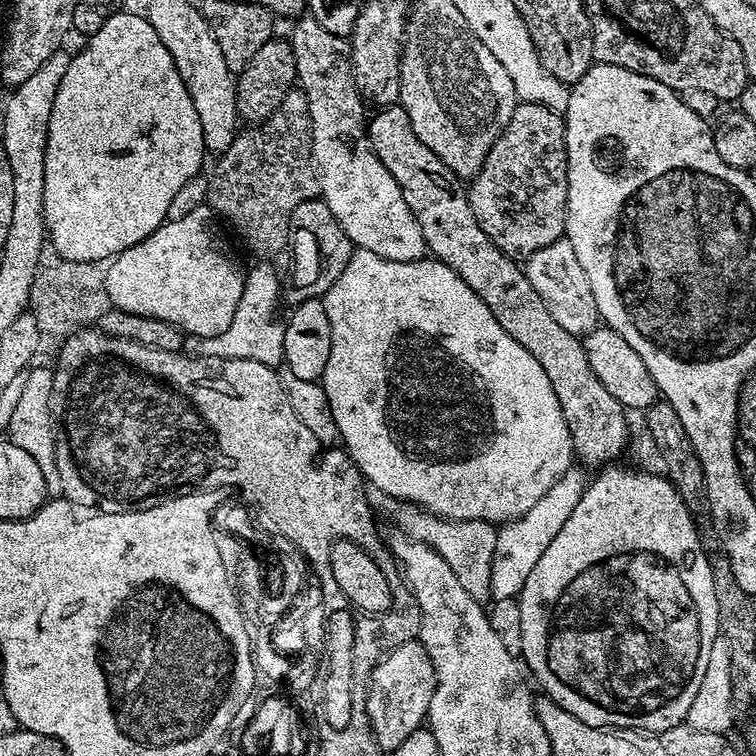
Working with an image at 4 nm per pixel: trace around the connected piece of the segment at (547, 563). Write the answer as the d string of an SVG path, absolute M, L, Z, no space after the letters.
M616 462L611 466L604 466L599 469L600 472L596 476L596 481L589 483L585 487L582 498L578 502L578 506L574 506L574 514L570 514L570 518L566 518L566 526L562 526L562 530L558 530L558 535L554 537L554 542L550 542L550 546L546 546L546 554L542 554L542 558L538 558L538 563L534 565L534 570L530 570L530 578L526 578L526 586L522 586L520 595L520 613L522 614L522 646L520 647L520 656L526 665L527 671L536 675L536 680L541 684L543 695L550 697L558 706L562 706L562 710L566 710L570 714L574 714L574 718L578 718L582 722L586 722L586 726L594 726L595 728L606 728L609 730L632 730L628 728L641 728L639 731L644 734L659 734L670 730L671 728L679 728L685 723L687 711L694 703L694 696L698 692L698 688L702 683L702 678L706 673L706 662L710 659L710 646L714 646L714 642L720 636L720 619L718 618L718 598L714 598L714 578L710 570L710 562L708 555L704 553L704 547L700 541L700 535L696 533L696 523L692 521L690 510L686 506L686 502L682 502L682 498L676 493L676 487L672 485L672 481L667 475L659 474L655 476L652 472L635 472L632 468L623 468L623 463Z

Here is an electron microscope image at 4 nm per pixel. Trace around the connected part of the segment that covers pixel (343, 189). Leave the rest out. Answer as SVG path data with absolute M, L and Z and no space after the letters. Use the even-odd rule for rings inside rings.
M307 14L301 15L293 24L296 25L292 28L290 43L294 50L296 78L310 106L312 159L315 160L316 171L320 174L320 190L326 206L330 206L330 214L338 218L338 226L346 230L350 242L356 248L365 248L370 250L370 254L378 254L378 258L394 262L425 259L422 226L418 226L418 218L414 218L410 206L406 206L406 198L402 198L402 190L398 182L394 182L394 174L386 170L386 166L372 148L372 141L368 139L366 116L364 120L366 104L355 86L349 41L338 34L330 34L330 30L325 30L313 16Z

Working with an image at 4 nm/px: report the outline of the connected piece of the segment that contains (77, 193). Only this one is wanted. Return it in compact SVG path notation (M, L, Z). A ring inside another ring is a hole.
M121 10L111 16L93 36L87 37L84 49L72 56L70 66L66 66L66 74L58 86L58 94L54 94L54 110L50 110L50 126L46 142L46 186L44 187L44 227L50 248L55 255L70 262L108 262L122 250L142 242L158 226L168 219L170 202L190 178L201 175L206 157L204 139L202 138L202 122L198 122L198 110L194 110L194 102L190 102L190 94L186 94L186 86L182 86L182 78L178 78L178 70L174 66L174 58L170 58L170 50L162 46L162 38L158 38L158 30L150 26L147 15Z

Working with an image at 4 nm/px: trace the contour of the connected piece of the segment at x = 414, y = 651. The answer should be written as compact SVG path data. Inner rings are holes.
M419 642L399 644L397 648L391 649L382 659L376 661L372 677L368 679L368 693L362 703L367 727L385 753L391 754L395 748L402 746L402 742L406 742L406 738L410 738L410 734L418 731L427 721L430 698L434 698L435 689L436 675L430 662L430 654L426 654L424 645Z

